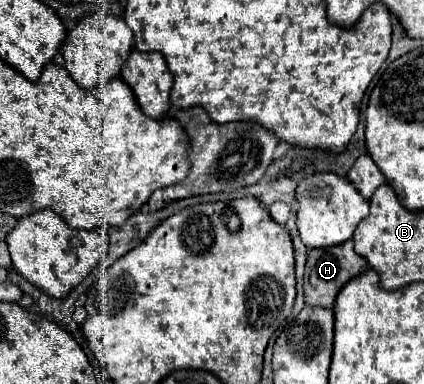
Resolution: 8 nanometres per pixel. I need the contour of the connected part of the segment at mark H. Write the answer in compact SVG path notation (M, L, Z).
M347 240L347 242L339 244L339 246L331 246L331 248L311 250L311 254L307 258L307 266L305 266L305 276L307 276L307 284L309 284L309 286L305 286L305 304L321 306L321 308L333 308L339 290L351 278L363 274L367 268L369 268L367 260L355 254L353 240Z

